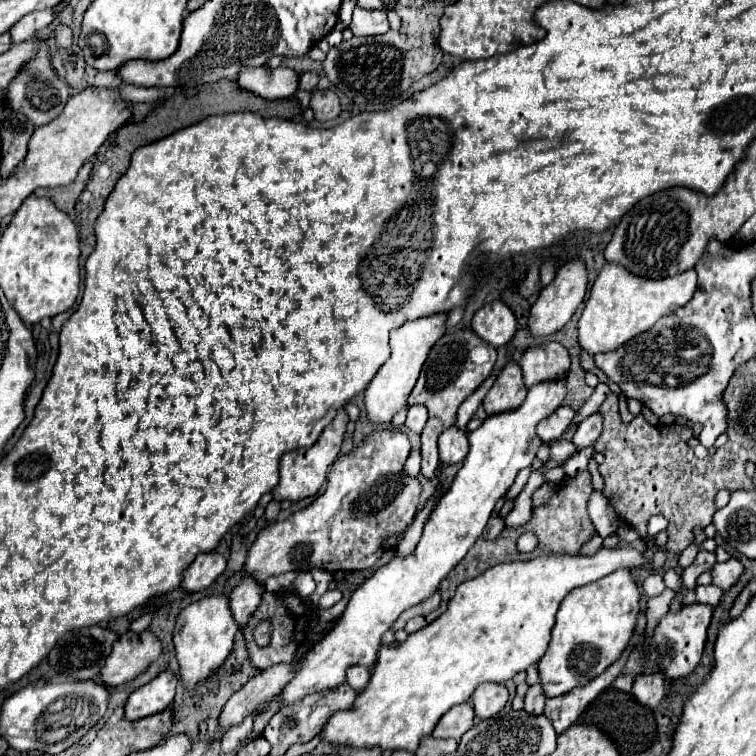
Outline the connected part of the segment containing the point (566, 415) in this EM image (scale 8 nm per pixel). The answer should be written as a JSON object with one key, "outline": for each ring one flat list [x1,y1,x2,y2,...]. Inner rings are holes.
{"outline":[[559,406,547,420,543,420,537,426,537,434,545,444,553,444,561,440,561,436,569,430,573,418,575,418,575,410,571,406]]}

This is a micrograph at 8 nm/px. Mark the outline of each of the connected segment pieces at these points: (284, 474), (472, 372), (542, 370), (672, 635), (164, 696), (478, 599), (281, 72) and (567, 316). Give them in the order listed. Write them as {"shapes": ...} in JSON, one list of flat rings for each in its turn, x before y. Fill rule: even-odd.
{"shapes":[[[341,410,337,414,337,418,327,426,327,432,323,432,319,436,319,440,307,448,307,450,293,450,293,452,287,452,283,458,281,458,281,464,279,464,279,484,275,486,273,490,273,500,291,500,291,502,297,502,297,500,303,500,307,496,315,496,319,492,319,488,323,486,325,478,327,478,327,472,329,472,329,466,337,460,339,456,339,450,341,450,341,444,343,444,343,434,345,434,345,426,347,426,349,418,345,414,345,410]],[[455,330,455,332,447,332,445,336,441,336,425,364,423,364,423,370,419,374,419,380,409,396,409,404,423,404,427,410,429,410,429,420,423,428,423,434,421,434,421,474,427,478,427,480,433,480,435,478,435,470,439,466,439,454,437,454,437,438,441,432,445,432,447,428,451,428,457,420,457,408,461,406,463,400,467,400,475,390,477,386,491,374,493,366,495,366,495,360,497,360,497,354,491,352,491,358,487,364,481,364,477,366,469,352,481,344,479,336,473,332,473,330]],[[545,342,531,346,519,360,523,370,523,382,527,388,537,386,539,382,563,380,571,370,569,350,559,342]],[[693,604,685,606,677,614,665,614,655,630,653,640,651,642,643,640,639,646,633,648,623,674,613,682,613,686,617,690,629,692,635,674,653,674,657,670,665,672,665,678,681,678,691,674,703,656,703,646,711,616,713,616,713,606,709,604]],[[161,672,155,680,137,688,129,696,129,700,125,704,127,720,135,722,135,720,147,718,155,712,163,712,165,708,171,706,173,698,175,698,175,688,177,688,177,676,171,672]],[[599,548,595,556,539,556,527,562,497,564,477,578,459,584,447,610,431,622,427,628,413,632,405,642,385,644,379,650,377,664,369,686,359,692,355,704,349,710,335,712,319,734,321,742,341,744,351,748,381,748,381,750,407,750,415,752,421,738,429,736,441,716,455,704,467,702,473,690,483,682,503,684,517,672,527,670,539,662,545,654,551,630,555,626,555,614,561,600,577,586,591,584,619,568,641,568,647,562,643,554,633,548]],[[263,64,259,68,243,68,243,72,237,76,237,86,261,98,275,100,293,96,297,90,297,80,299,74,287,66,269,68]],[[569,262,569,264,565,264,555,274,553,282,541,290,537,302,533,304,531,314,529,314,529,322,527,322,529,334,533,338,545,338,545,336,551,336,557,330,561,330,571,320,571,316,577,310,577,306,583,302,585,290,587,290,587,270,585,270,583,262]]]}

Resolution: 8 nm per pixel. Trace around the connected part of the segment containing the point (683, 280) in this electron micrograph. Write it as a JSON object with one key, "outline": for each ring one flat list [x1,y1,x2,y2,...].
{"outline":[[605,264,591,288,589,300,585,302,583,314,577,324,577,342,581,350,585,350,591,356,599,352,613,352,627,340,639,336,641,332,647,332,663,316,687,304,695,294,695,286,697,286,695,270,687,270,673,278,647,280,633,276,619,264]]}

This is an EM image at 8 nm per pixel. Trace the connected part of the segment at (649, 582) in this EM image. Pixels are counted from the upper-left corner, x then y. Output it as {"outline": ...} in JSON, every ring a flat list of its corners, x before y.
{"outline":[[651,574,651,576,643,582,643,592,645,592,649,598,659,596,663,590,665,590,665,582,663,582,661,574]]}

